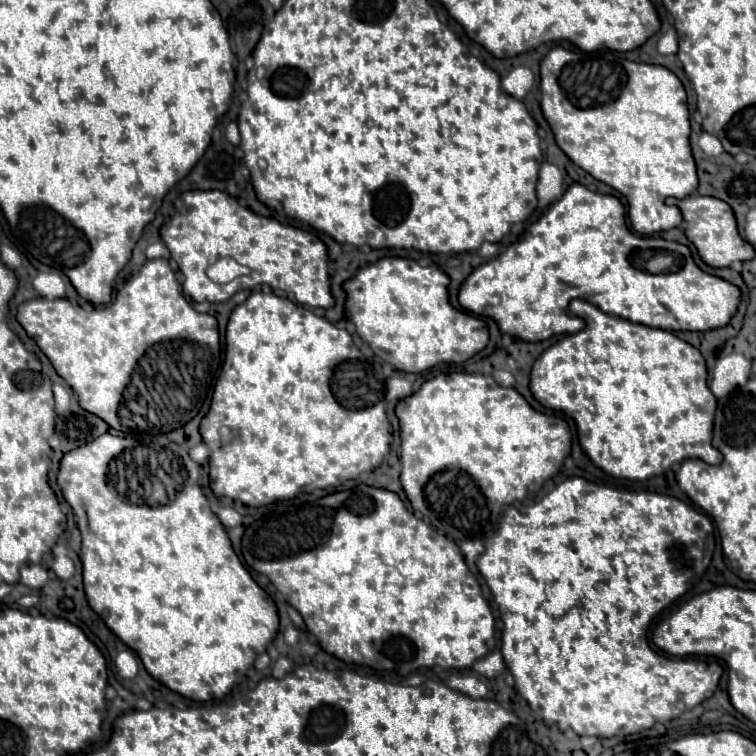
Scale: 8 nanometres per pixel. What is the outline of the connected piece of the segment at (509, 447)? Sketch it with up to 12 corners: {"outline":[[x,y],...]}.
{"outline":[[491,375],[395,407],[401,485],[439,533],[489,539],[571,451],[567,419]]}

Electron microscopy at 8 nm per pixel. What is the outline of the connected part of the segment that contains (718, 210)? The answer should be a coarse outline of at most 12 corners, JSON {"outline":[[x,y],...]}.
{"outline":[[715,197],[669,199],[711,267],[755,257],[733,209]]}

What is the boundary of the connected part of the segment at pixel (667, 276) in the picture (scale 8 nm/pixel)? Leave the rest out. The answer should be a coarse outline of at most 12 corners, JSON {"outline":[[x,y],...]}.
{"outline":[[573,183],[459,303],[503,333],[577,333],[579,297],[667,331],[725,327],[741,289],[633,235]]}

